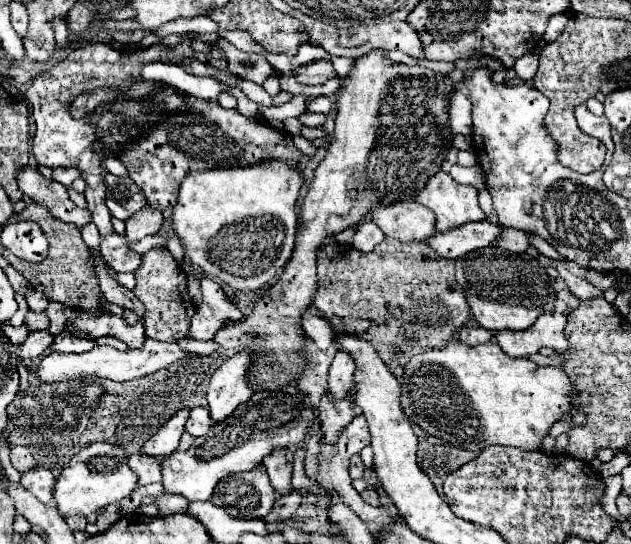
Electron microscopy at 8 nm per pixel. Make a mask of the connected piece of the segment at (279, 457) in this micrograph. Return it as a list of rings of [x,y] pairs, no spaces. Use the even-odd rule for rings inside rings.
[[[274,448],[268,456],[264,456],[264,466],[268,470],[270,482],[278,494],[290,492],[290,472],[292,472],[294,452],[290,448]]]

